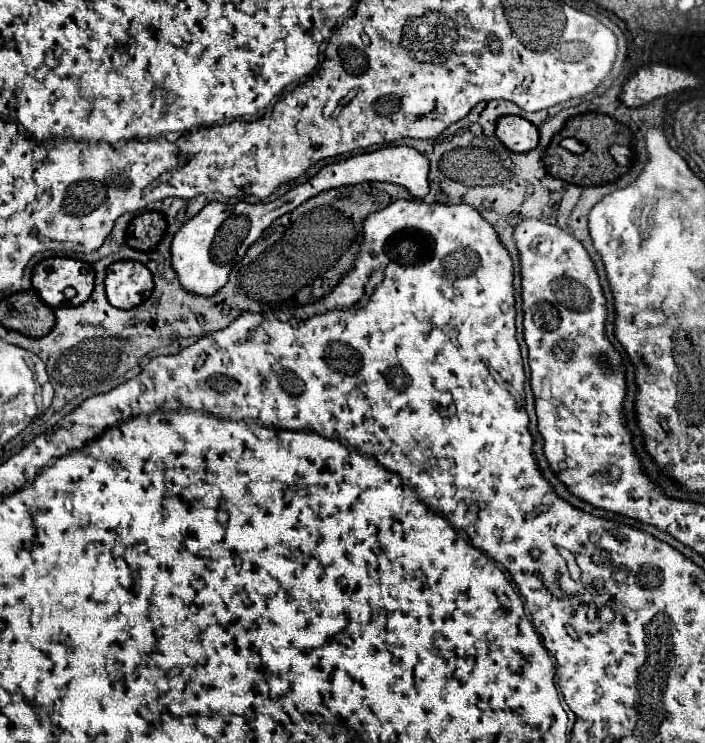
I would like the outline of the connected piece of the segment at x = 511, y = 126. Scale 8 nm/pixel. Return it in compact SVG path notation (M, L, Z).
M516 115L498 119L496 137L508 151L514 153L526 153L538 145L538 129L530 121Z

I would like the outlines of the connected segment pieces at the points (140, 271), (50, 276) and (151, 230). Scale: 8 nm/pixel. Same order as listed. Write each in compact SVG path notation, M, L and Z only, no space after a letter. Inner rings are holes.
M116 261L106 269L106 297L118 309L142 305L154 287L152 273L140 261Z
M68 257L42 259L32 269L32 287L42 297L44 303L52 307L60 305L80 305L94 289L94 271L84 263ZM72 287L76 295L66 301L64 289Z
M144 211L136 215L128 227L126 243L138 251L156 249L166 231L166 219L158 211Z

